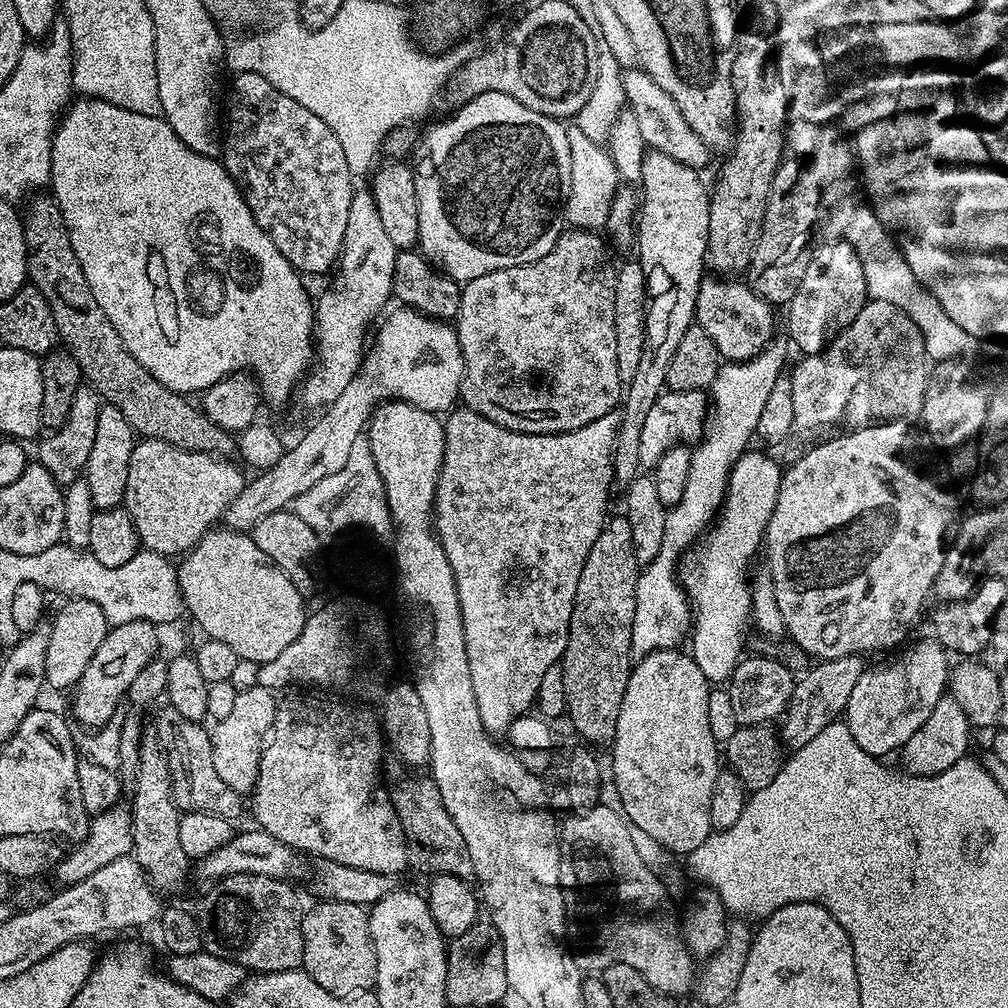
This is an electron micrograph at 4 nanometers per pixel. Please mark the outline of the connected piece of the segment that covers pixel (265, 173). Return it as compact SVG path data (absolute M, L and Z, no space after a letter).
M241 72L235 79L232 89L228 92L229 140L225 139L222 144L224 169L230 174L232 181L240 188L244 201L250 206L250 214L254 214L254 222L258 222L258 226L262 226L262 230L266 230L270 242L274 242L274 246L278 246L278 250L293 264L297 272L301 274L328 272L331 268L333 271L337 267L340 252L344 249L346 222L350 222L350 202L354 191L354 185L352 185L354 177L350 166L346 162L346 153L342 150L342 142L338 142L334 130L330 130L330 126L326 126L326 122L322 122L322 118L318 118L318 114L310 114L310 110L306 110L306 106L294 102L294 98L286 98L286 94L282 94L274 86L270 86L270 82L266 82L266 78L262 78L262 74Z

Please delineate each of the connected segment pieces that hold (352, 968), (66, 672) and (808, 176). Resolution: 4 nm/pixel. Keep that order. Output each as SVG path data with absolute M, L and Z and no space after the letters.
M325 900L316 902L304 913L302 942L304 943L303 971L308 973L322 990L335 996L355 996L376 987L378 954L370 938L368 908L354 902Z
M69 599L56 612L56 617L51 617L52 629L50 630L50 644L46 649L44 683L50 689L68 688L75 689L76 683L82 678L86 666L90 666L90 658L98 654L98 646L106 638L109 625L102 610L94 602Z
M796 158L781 160L770 186L762 230L758 234L758 242L746 273L746 283L758 298L773 306L787 306L792 301L802 282L802 274L806 274L810 255L808 243L820 220L822 224L820 184L811 167Z

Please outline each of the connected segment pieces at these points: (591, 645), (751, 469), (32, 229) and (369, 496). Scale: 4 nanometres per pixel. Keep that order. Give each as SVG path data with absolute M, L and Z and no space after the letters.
M627 515L614 516L598 534L598 542L590 546L590 554L586 554L586 566L582 566L582 578L578 578L578 590L574 594L562 661L568 720L588 746L611 745L626 682L630 682L634 667L632 635L636 587L642 566L634 558L634 534Z
M745 451L737 459L728 475L728 493L724 495L724 504L710 531L703 537L704 546L697 554L696 561L682 572L682 584L694 617L690 625L690 655L694 662L698 662L698 670L702 670L710 682L731 680L732 672L742 659L745 649L740 639L744 631L750 628L752 614L750 576L744 571L748 568L748 559L759 548L761 551L770 516L774 514L774 506L778 502L781 465L776 465L770 457L760 452L752 451Z
M36 194L24 206L22 219L29 283L46 298L54 317L57 337L78 362L83 379L105 403L122 411L133 433L139 437L162 440L188 452L235 457L238 440L233 433L215 426L199 407L194 408L187 401L189 399L185 395L162 386L126 350L117 330L91 294L90 284L74 255L68 227L64 225L55 199L48 194Z
M362 434L354 438L354 446L350 446L350 458L346 458L346 466L342 466L338 474L330 474L322 478L322 482L310 486L306 494L292 501L290 508L298 514L298 518L302 518L302 522L306 522L306 526L310 526L310 530L317 532L321 538L336 536L339 532L346 531L347 528L365 528L366 531L373 532L376 536L384 536L387 532L389 535L394 528L392 511L388 508L384 479L378 474L378 466L374 466L374 454L368 445L367 435Z

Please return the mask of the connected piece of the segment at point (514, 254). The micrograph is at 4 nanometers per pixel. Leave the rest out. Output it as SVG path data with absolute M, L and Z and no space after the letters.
M487 92L481 96L475 96L475 98L468 104L459 105L455 109L456 112L449 120L444 120L441 124L436 124L428 133L424 136L424 141L419 141L418 147L415 149L414 157L416 156L416 164L414 163L414 171L416 173L416 197L418 198L418 248L419 251L428 259L431 260L435 267L441 269L445 276L452 277L457 282L467 282L478 278L482 274L490 274L494 270L502 270L503 268L509 268L510 266L522 266L523 264L529 264L534 262L538 258L542 258L546 254L550 254L550 250L554 246L554 242L560 236L561 232L566 227L566 221L564 219L564 204L568 200L568 191L570 190L570 146L568 145L568 128L565 127L561 121L554 120L550 116L543 116L538 114L534 110L530 110L526 106L522 106L522 102L518 102L514 98L510 98L506 94L501 92Z

